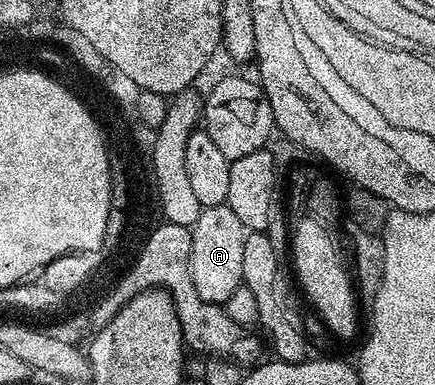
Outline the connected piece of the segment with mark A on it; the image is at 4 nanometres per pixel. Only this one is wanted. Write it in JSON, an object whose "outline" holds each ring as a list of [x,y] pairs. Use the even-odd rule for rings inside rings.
{"outline":[[[228,204],[201,209],[198,219],[190,227],[192,246],[189,255],[189,273],[194,291],[206,299],[206,303],[224,305],[230,295],[244,284],[242,275],[242,254],[246,248],[248,233],[242,219],[230,211]]]}

